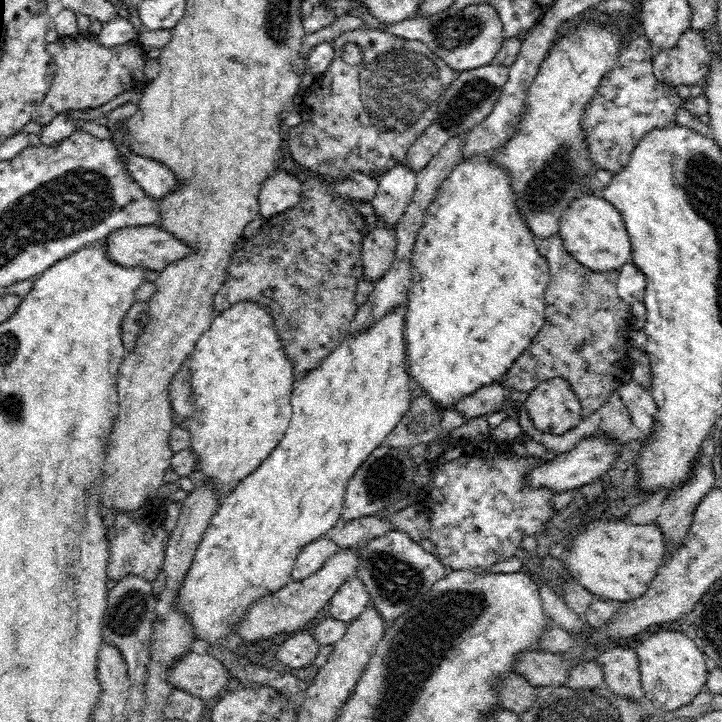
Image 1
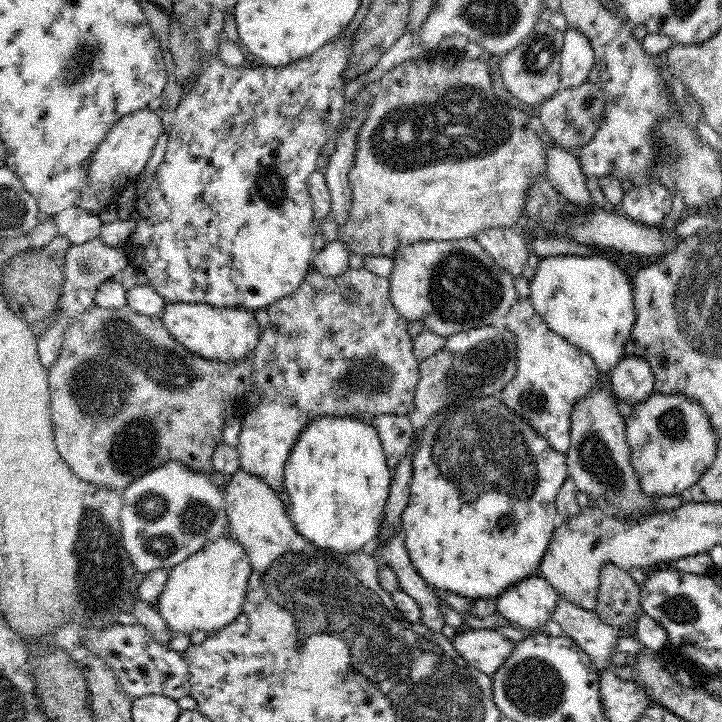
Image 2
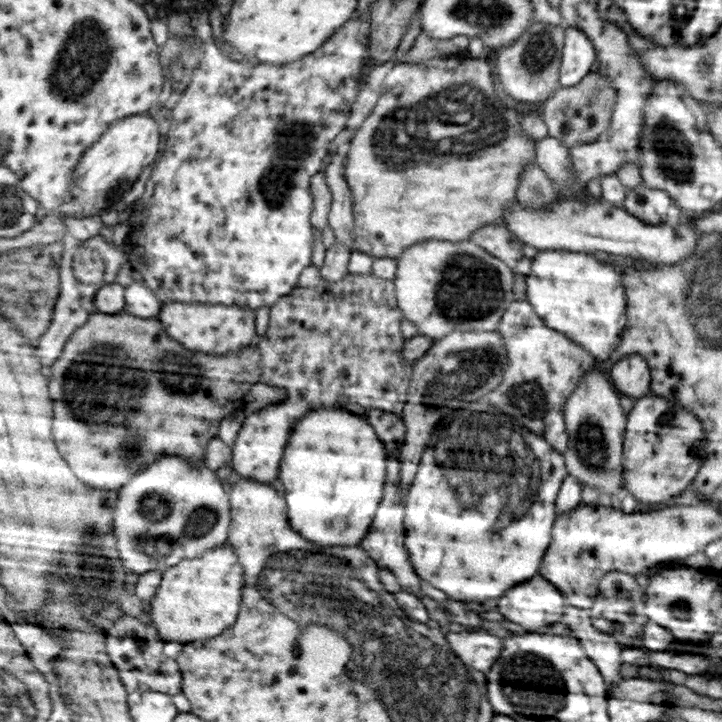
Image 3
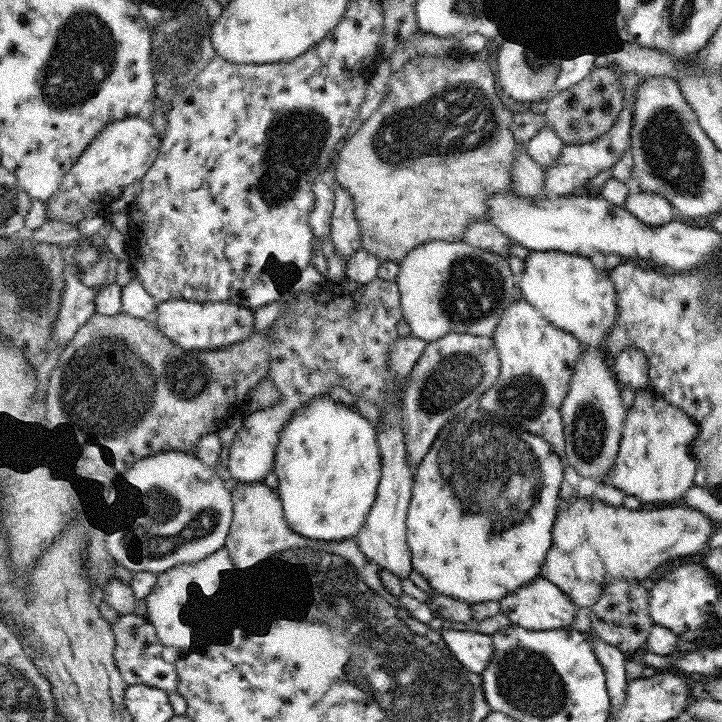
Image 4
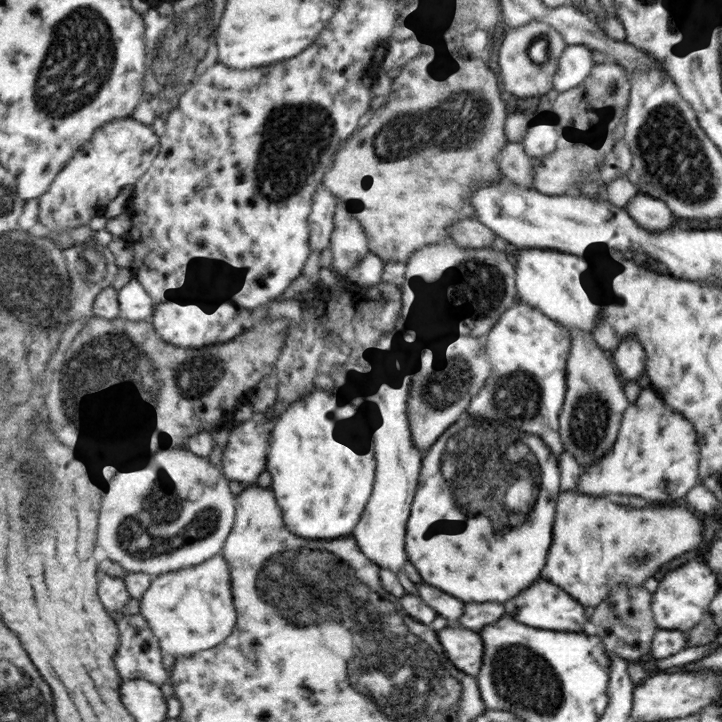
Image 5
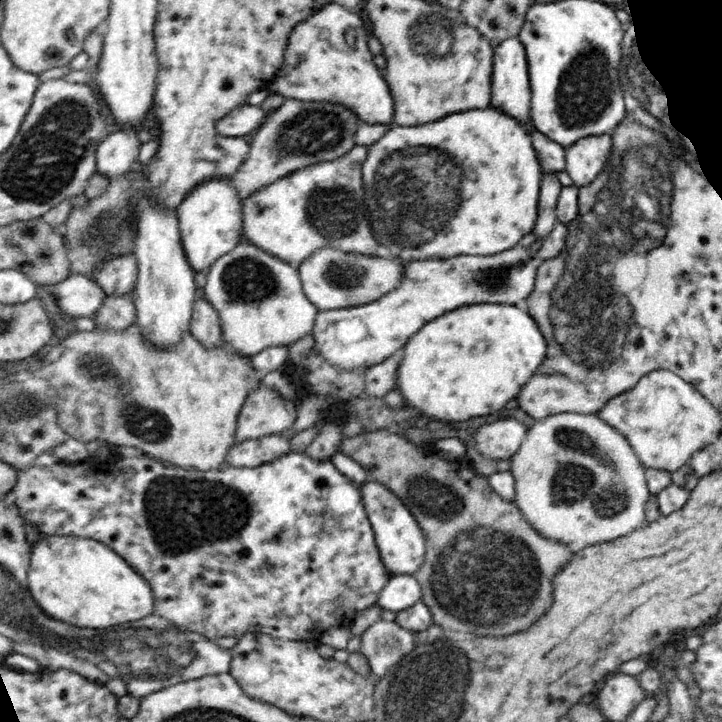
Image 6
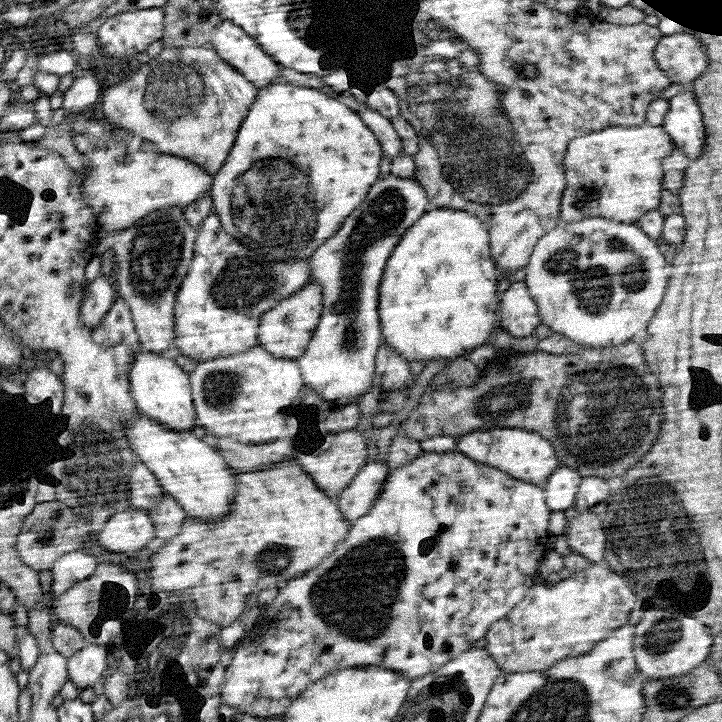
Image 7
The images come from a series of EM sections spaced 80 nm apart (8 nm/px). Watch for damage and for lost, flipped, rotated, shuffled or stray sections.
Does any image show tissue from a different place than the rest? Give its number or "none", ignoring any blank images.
1

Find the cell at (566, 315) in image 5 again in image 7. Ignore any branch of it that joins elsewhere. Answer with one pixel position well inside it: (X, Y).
(160, 386)

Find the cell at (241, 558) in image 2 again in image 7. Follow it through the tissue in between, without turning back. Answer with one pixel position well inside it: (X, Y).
(612, 172)

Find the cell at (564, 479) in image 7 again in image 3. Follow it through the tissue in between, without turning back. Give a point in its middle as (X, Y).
(140, 300)

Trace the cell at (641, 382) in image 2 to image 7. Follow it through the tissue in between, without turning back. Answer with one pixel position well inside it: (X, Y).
(100, 293)

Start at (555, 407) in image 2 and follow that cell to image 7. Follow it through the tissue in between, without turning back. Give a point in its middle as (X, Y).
(224, 291)

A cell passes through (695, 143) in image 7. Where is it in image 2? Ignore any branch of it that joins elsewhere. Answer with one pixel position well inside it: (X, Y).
(155, 716)

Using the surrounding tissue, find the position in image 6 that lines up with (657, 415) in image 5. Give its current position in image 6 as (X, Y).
(291, 68)

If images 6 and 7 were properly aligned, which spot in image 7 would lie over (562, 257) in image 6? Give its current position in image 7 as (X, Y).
(420, 142)

